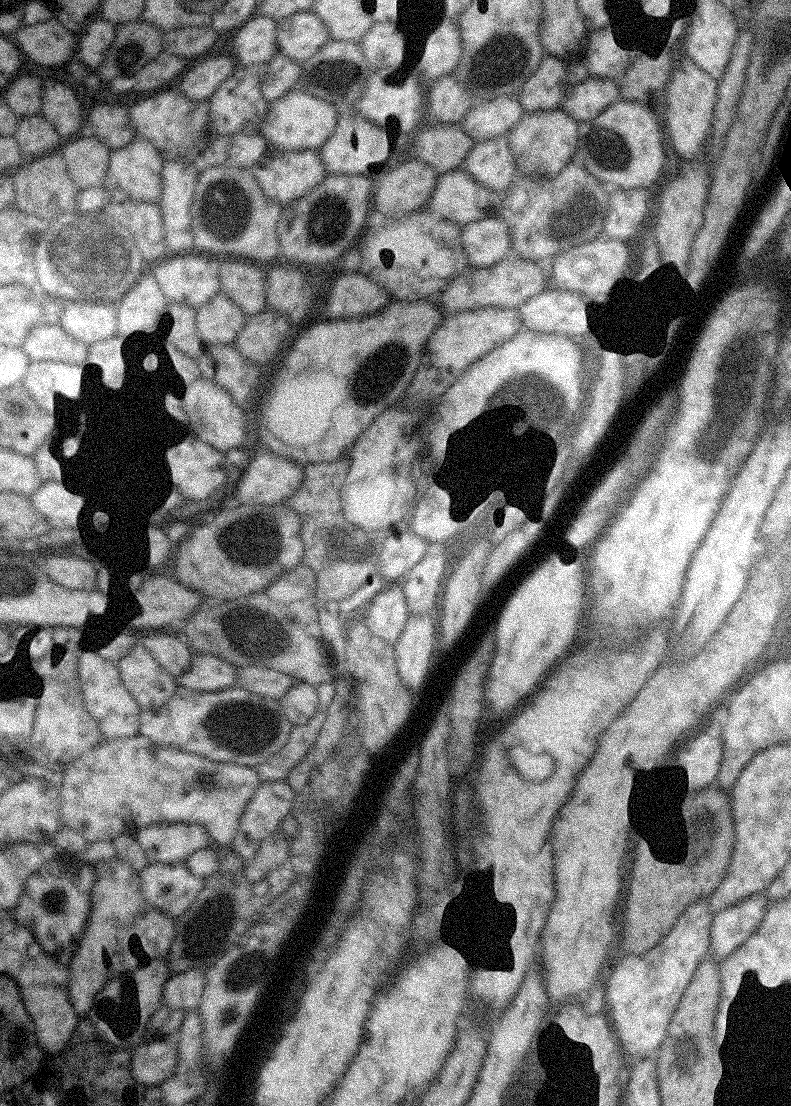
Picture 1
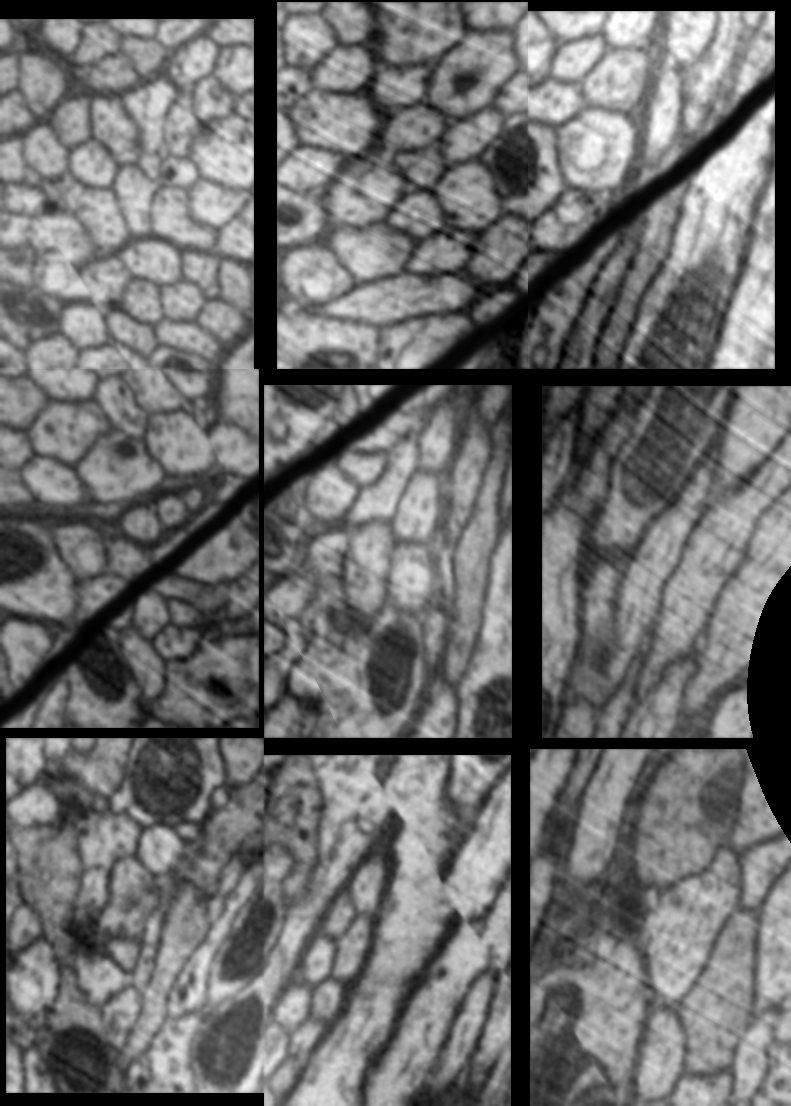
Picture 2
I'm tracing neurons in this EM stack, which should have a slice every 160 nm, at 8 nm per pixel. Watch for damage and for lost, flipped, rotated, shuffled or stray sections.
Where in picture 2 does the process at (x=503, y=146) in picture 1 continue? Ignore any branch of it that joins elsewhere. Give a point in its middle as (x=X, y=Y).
(x=467, y=192)

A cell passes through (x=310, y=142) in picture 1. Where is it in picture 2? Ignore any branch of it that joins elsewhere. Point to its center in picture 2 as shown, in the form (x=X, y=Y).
(x=233, y=154)

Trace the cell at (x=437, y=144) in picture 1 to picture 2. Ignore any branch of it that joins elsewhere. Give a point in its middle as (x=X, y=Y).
(x=425, y=165)

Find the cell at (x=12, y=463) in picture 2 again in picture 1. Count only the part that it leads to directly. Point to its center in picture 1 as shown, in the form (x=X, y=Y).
(x=9, y=472)

